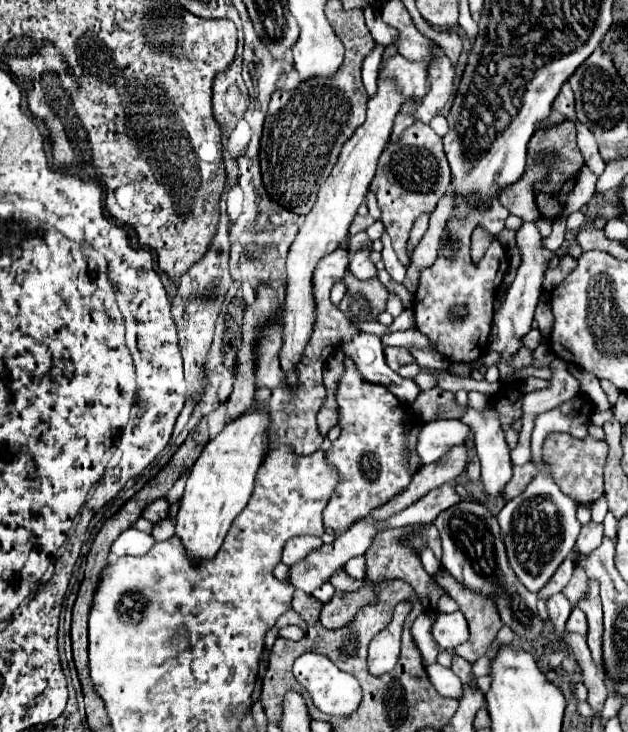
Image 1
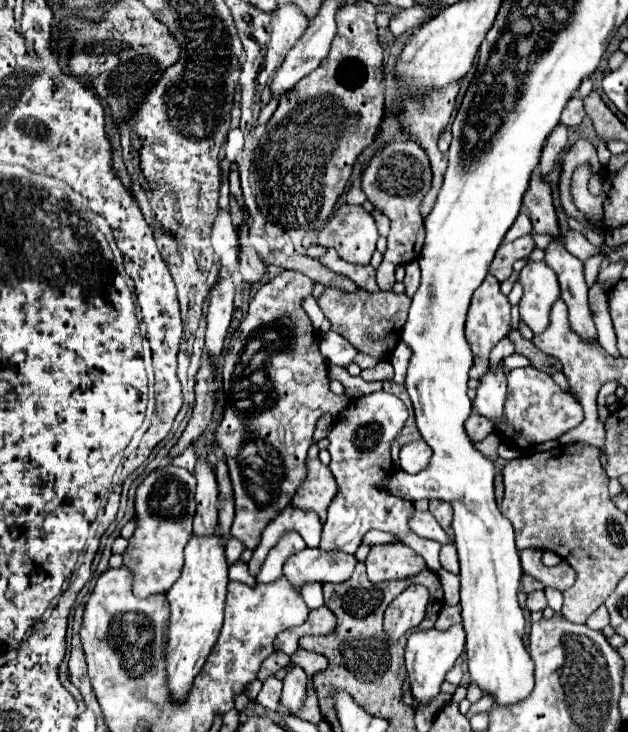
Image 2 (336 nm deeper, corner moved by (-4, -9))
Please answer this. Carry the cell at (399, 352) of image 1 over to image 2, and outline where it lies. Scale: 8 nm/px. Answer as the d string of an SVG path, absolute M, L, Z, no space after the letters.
M384 360L384 362L378 362L374 368L362 370L360 376L364 380L392 380L394 378L394 368L388 360Z

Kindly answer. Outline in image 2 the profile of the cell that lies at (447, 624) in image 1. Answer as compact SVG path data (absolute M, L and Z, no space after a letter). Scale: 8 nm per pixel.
M454 624L452 628L448 628L444 632L440 632L436 628L420 630L408 638L406 668L408 668L408 676L410 676L412 696L416 702L426 704L440 692L440 684L444 682L446 672L452 670L452 666L454 666L456 658L462 654L462 650L464 650L464 628L462 628L462 624Z

